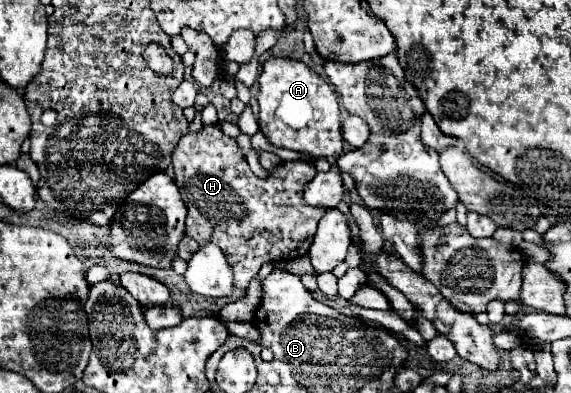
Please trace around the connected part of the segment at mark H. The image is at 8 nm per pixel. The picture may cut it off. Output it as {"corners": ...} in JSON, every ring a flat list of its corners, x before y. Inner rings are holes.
{"corners":[[217,124,203,126,201,132,185,134,179,140,171,164,181,198,189,210,187,236,199,244,217,244,235,272,235,288,245,292,263,264,305,256,313,242,315,228,329,208,309,206,303,200,305,184,317,174,315,166,283,162,269,172,267,178,257,178,235,144,237,142,225,136],[201,144,217,146,211,146,201,156]]}

